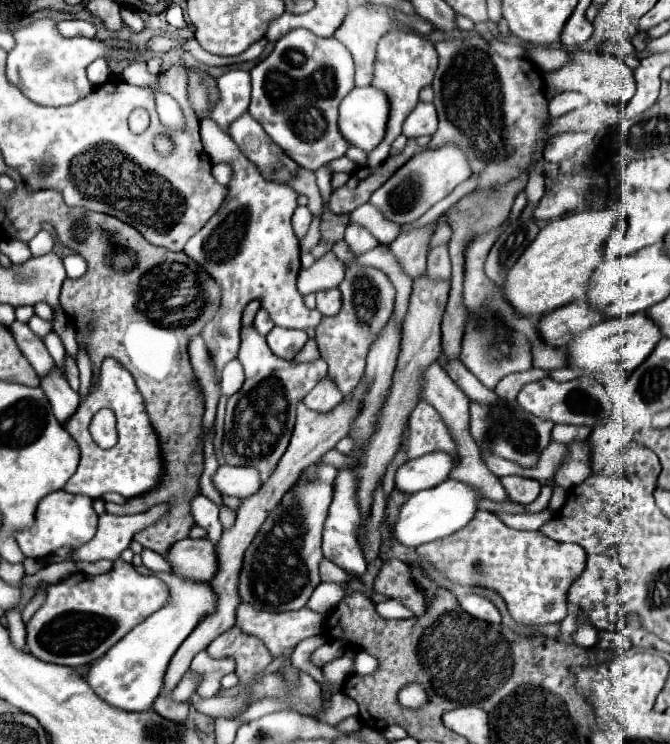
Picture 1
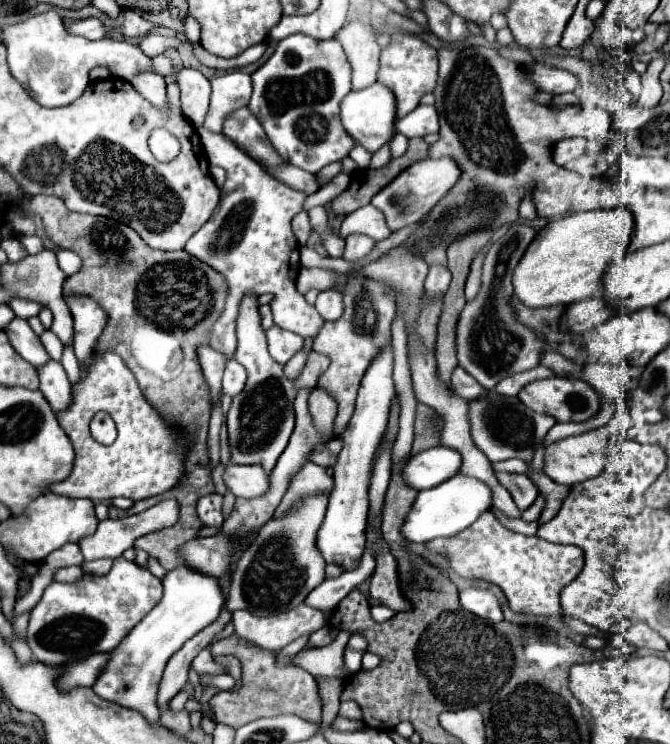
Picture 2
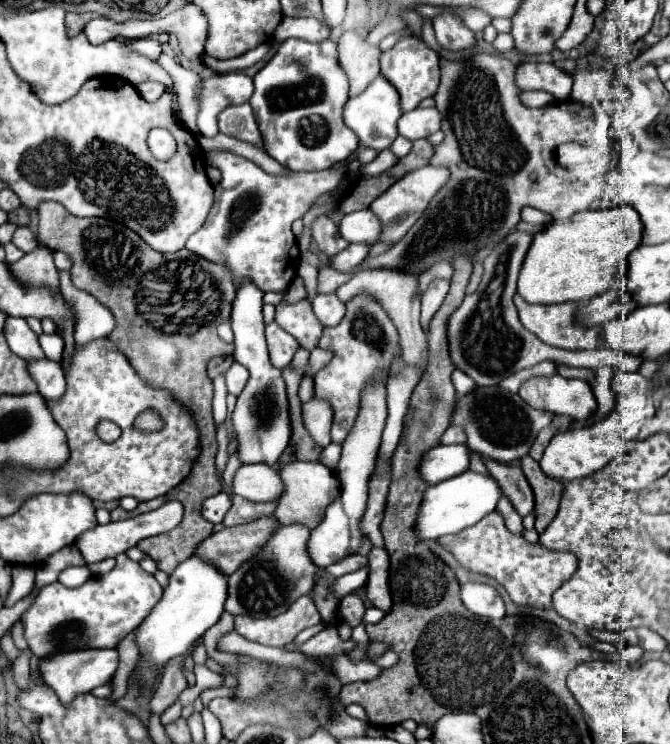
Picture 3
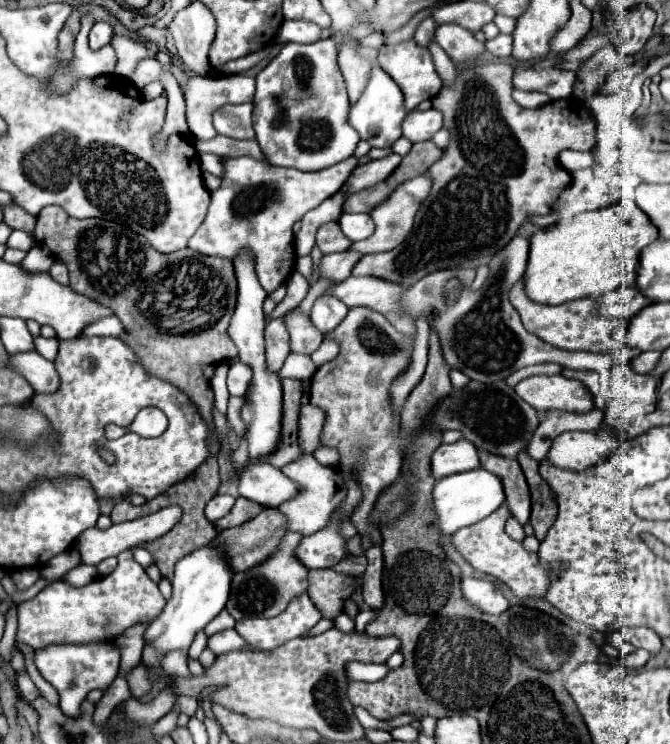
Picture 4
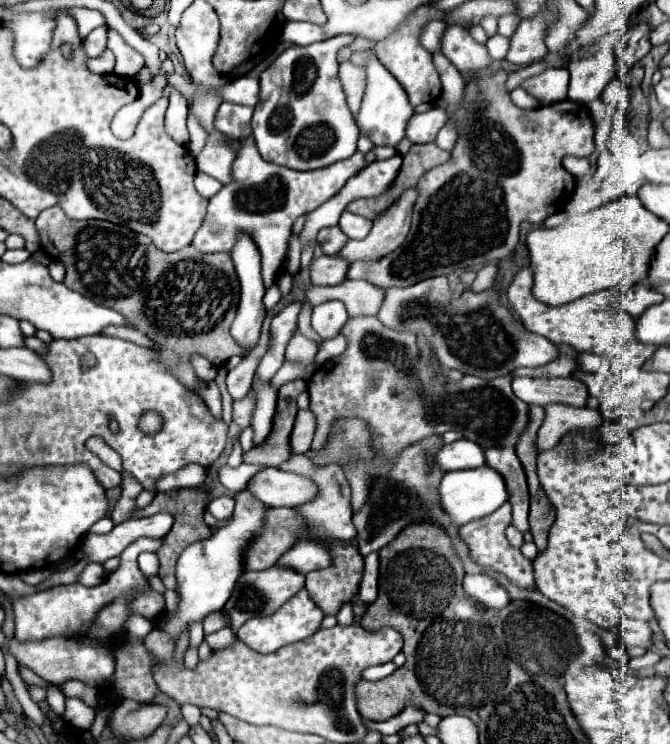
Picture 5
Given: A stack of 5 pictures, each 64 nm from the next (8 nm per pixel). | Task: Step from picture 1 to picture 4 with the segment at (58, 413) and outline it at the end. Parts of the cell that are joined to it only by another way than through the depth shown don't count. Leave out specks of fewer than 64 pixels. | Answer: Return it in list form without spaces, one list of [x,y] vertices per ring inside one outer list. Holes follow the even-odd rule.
[[[16,352],[8,354],[6,366],[12,372],[24,376],[36,392],[56,392],[60,378],[56,376],[56,368],[50,360],[42,358],[38,352]]]

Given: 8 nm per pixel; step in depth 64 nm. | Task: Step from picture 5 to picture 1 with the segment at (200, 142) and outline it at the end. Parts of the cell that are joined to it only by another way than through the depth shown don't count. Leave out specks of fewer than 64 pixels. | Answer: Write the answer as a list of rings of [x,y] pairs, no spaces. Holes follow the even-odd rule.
[[[230,70],[216,80],[218,102],[210,112],[210,120],[214,120],[220,130],[228,131],[228,124],[240,116],[240,112],[248,110],[250,100],[250,72],[246,70]]]

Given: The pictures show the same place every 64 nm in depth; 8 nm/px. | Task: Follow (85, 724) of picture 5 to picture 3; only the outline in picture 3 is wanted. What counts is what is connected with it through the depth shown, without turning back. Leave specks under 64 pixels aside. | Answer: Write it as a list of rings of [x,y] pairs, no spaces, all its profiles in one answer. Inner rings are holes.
[[[86,648],[86,650],[68,650],[58,652],[56,656],[48,656],[40,660],[40,672],[44,682],[58,694],[58,700],[66,706],[84,692],[94,690],[100,684],[108,684],[118,668],[118,650],[116,648]]]

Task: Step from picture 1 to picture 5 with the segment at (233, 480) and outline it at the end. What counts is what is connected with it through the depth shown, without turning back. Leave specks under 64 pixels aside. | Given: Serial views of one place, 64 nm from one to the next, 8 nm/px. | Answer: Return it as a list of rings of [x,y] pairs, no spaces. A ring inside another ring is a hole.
[[[266,468],[258,472],[248,488],[258,500],[268,506],[302,506],[318,496],[318,486],[300,474],[284,472],[280,468]]]

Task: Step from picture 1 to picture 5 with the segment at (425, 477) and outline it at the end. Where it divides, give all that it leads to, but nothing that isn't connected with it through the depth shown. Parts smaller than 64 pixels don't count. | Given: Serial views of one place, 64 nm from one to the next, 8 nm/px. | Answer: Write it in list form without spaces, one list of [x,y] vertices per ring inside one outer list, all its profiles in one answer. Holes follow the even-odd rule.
[[[462,438],[452,444],[444,444],[444,448],[436,456],[436,462],[440,464],[440,468],[444,468],[444,472],[452,472],[452,470],[468,470],[484,466],[486,458],[484,458],[484,448],[480,448],[472,440]]]

